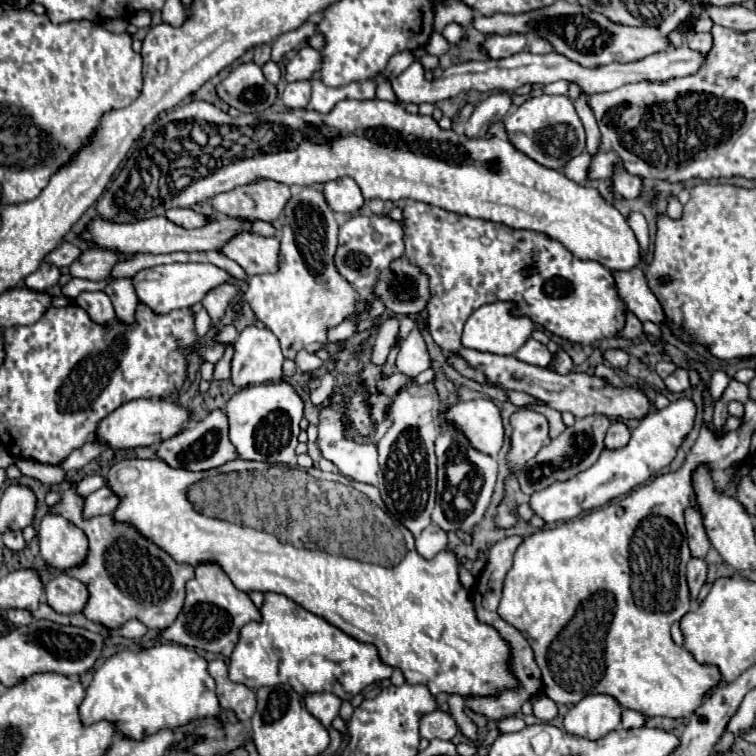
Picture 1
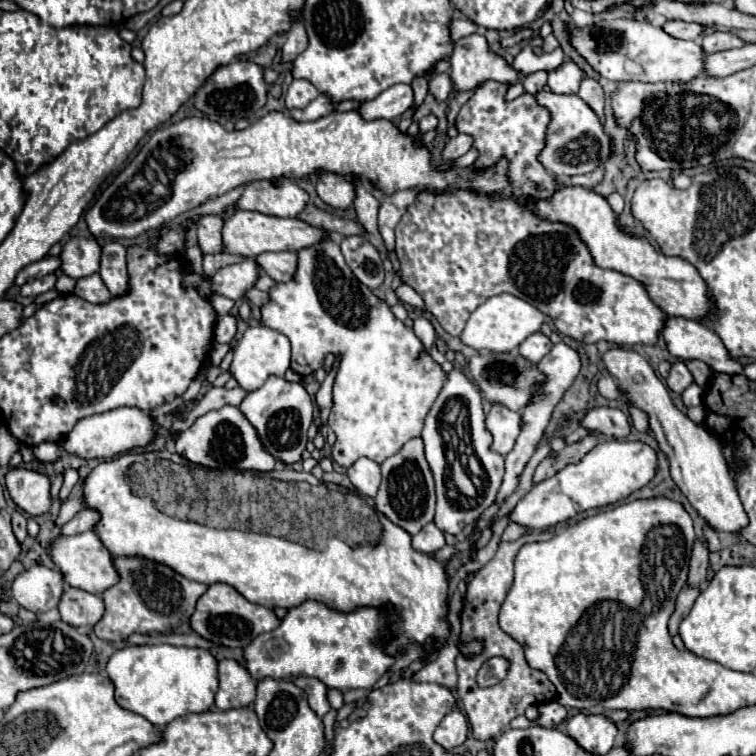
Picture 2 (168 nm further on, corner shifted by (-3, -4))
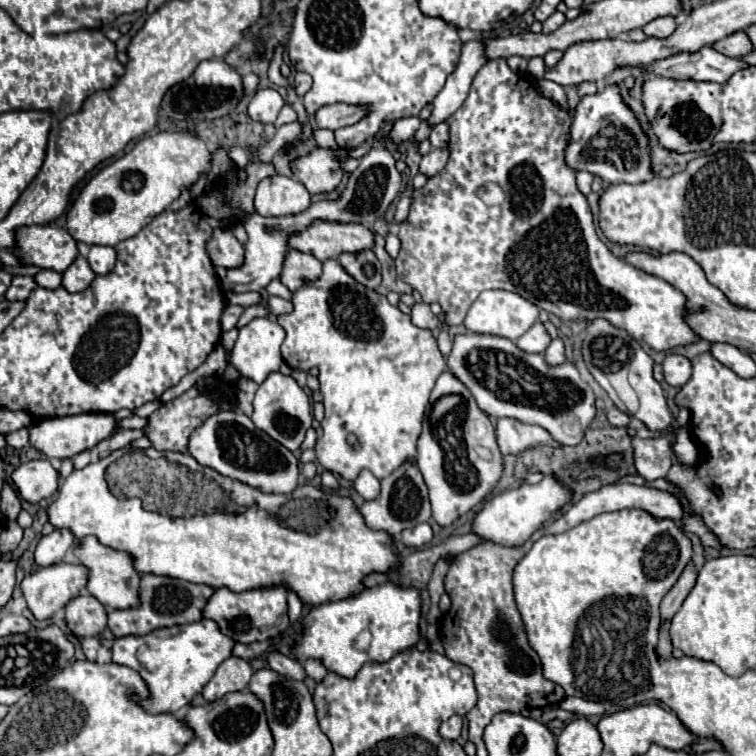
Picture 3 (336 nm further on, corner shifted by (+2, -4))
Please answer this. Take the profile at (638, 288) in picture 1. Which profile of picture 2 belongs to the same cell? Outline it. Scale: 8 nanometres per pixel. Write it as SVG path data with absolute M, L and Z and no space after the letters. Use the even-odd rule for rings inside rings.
M669 317L665 321L663 337L669 353L683 361L699 359L721 373L743 373L743 365L729 355L719 335L701 323Z

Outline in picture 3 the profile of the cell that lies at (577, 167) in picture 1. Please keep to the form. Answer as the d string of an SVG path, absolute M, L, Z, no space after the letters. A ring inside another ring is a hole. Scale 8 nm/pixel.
M578 171L576 173L576 187L582 195L588 195L590 193L590 185L592 185L592 175L588 171Z

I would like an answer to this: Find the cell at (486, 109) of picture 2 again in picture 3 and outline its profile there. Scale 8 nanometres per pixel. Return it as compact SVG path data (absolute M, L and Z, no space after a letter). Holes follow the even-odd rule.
M492 59L488 61L474 77L472 81L472 89L468 99L460 105L460 109L456 113L452 113L446 123L450 127L450 159L448 165L434 177L428 179L428 183L422 189L414 189L412 191L412 203L410 203L410 211L408 217L398 223L398 237L400 237L400 253L398 253L398 275L404 283L408 283L414 291L418 291L422 295L424 303L440 303L444 315L446 315L446 323L448 325L460 325L462 319L468 313L468 307L476 301L476 297L484 291L484 289L504 289L504 291L512 291L522 295L524 299L528 299L530 303L534 303L538 309L544 309L564 321L586 321L592 323L594 319L606 319L610 325L626 331L632 339L646 343L648 347L656 349L656 351L668 351L676 345L690 345L696 339L696 333L684 323L684 305L686 305L686 297L674 289L670 283L666 283L664 279L658 279L650 273L638 271L636 267L628 265L622 259L616 259L610 249L598 239L596 231L594 231L594 223L592 223L592 213L588 207L586 197L576 189L576 171L566 167L564 163L564 147L568 141L568 129L570 129L570 117L564 109L560 109L558 105L554 105L550 99L542 97L538 93L536 87L532 87L534 83L530 77L526 77L524 73L514 73L508 65L506 59ZM524 167L528 169L528 203L526 203L526 185L524 185L524 201L522 201L522 193L520 193L520 177L524 183ZM488 183L496 183L500 187L500 191L504 193L504 201L498 205L488 205L480 191L488 185Z

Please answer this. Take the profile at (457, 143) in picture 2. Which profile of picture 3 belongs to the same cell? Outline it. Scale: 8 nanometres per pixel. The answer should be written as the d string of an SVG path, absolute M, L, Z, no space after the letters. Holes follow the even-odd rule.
M444 147L444 149L432 149L430 153L426 153L420 161L420 173L432 177L436 175L438 171L442 171L448 163L448 157L450 157L450 149Z

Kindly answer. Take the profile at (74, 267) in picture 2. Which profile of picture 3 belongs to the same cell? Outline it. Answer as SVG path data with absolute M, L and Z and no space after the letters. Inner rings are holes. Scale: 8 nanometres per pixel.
M32 225L16 231L16 253L24 263L38 265L42 269L66 271L78 257L78 241L60 227L54 225Z

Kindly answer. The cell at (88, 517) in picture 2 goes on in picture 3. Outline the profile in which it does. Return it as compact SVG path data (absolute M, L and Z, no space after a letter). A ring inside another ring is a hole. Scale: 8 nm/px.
M56 529L50 535L42 537L36 547L36 553L34 553L36 563L40 567L60 563L64 559L64 555L68 553L68 549L72 547L72 541L74 541L74 535L66 529Z

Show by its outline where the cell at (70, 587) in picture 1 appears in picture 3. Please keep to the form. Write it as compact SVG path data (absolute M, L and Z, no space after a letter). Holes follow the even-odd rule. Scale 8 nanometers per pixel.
M78 595L64 607L66 625L78 637L96 637L106 627L106 609L92 595Z

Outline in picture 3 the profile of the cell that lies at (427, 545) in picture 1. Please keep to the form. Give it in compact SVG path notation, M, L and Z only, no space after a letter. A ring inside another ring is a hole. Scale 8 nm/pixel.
M420 523L414 529L406 529L406 531L402 531L402 541L408 547L422 549L424 545L428 545L432 541L432 527L428 523Z

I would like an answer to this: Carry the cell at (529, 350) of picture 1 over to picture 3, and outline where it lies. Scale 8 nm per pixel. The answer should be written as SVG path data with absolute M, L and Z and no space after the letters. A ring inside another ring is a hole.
M534 323L518 341L516 345L526 351L526 353L544 353L546 347L550 345L550 335L546 333L544 325L542 323Z

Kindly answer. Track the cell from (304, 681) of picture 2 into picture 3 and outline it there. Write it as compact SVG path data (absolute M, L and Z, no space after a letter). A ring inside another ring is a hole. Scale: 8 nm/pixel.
M270 653L268 655L268 665L272 671L280 673L280 675L286 675L290 679L298 679L298 681L304 681L306 679L306 671L302 667L302 663L298 663L296 659L290 659L282 653Z

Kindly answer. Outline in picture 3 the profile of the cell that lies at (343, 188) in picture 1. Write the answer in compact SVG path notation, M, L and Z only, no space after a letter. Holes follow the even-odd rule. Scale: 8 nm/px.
M314 149L310 155L296 159L292 165L294 177L310 191L310 195L330 193L334 191L344 173L340 169L340 161L328 149Z

